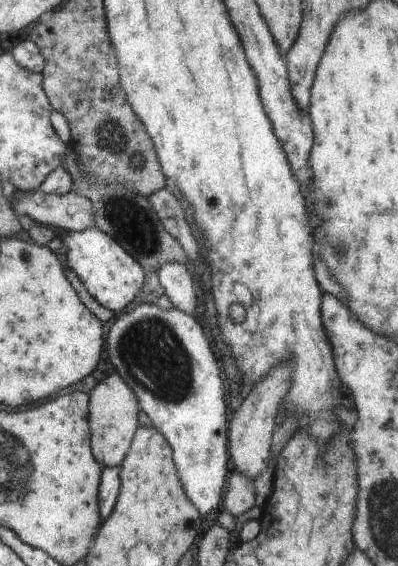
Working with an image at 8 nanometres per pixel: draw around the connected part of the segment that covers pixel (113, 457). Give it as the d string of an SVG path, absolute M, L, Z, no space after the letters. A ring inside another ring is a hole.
M113 373L102 380L90 394L93 450L96 451L96 455L100 455L100 463L104 465L124 465L141 428L140 411L143 409L139 395L119 373Z

